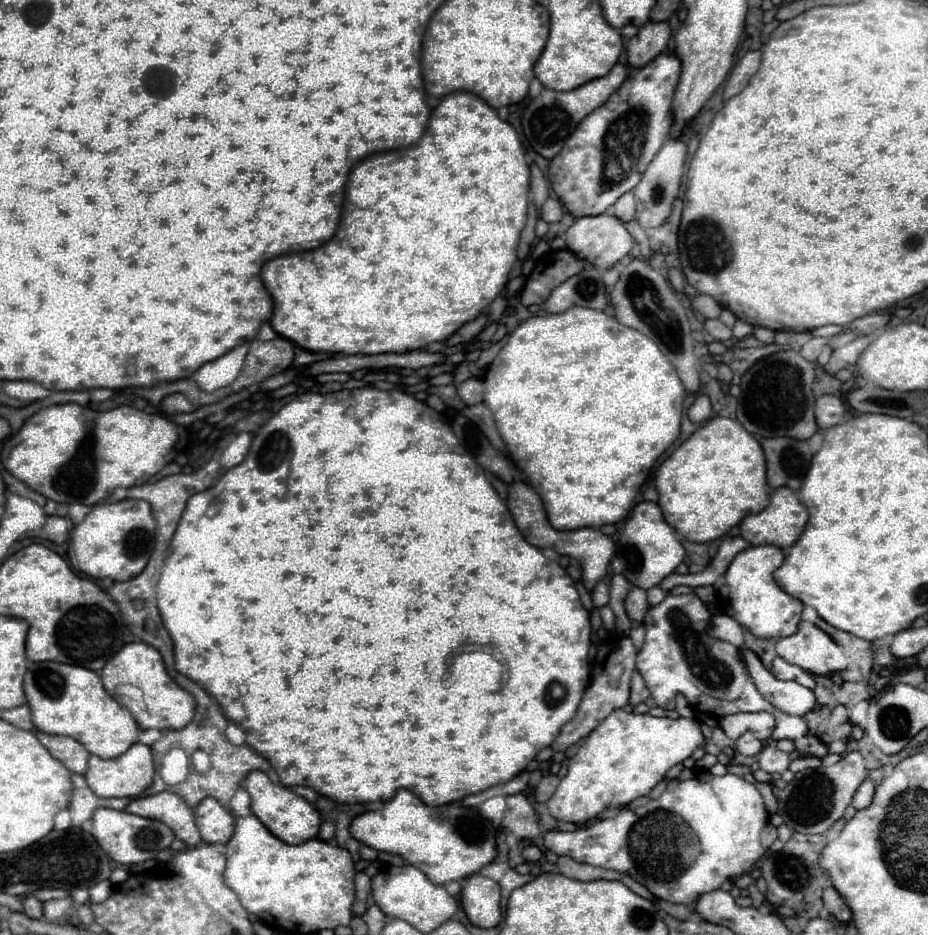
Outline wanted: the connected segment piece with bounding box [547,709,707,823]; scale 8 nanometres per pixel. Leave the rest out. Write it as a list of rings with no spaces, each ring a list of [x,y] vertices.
[[[617,709],[591,731],[583,747],[571,757],[569,771],[553,793],[553,801],[547,801],[547,809],[559,821],[585,823],[609,807],[621,807],[649,795],[671,767],[683,763],[705,743],[697,719],[679,717],[673,721]]]

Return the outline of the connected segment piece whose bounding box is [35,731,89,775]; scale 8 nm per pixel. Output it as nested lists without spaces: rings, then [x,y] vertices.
[[[35,731],[39,743],[59,761],[63,761],[63,765],[73,771],[73,773],[85,773],[87,771],[87,761],[89,761],[89,751],[77,743],[73,737],[65,737],[65,735],[51,735],[51,733],[43,733],[43,731]]]

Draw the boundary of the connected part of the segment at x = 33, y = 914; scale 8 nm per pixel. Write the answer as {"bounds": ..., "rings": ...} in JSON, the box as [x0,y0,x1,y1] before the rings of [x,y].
{"bounds":[23,897,43,919],"rings":[[[27,897],[23,901],[23,913],[31,919],[41,919],[43,917],[43,903],[37,901],[35,897]]]}

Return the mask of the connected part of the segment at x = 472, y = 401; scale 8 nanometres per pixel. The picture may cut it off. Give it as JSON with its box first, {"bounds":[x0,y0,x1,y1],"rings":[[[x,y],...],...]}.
{"bounds":[457,377,483,405],"rings":[[[475,377],[459,383],[457,391],[459,391],[459,397],[463,399],[465,405],[477,405],[483,401],[483,383]]]}

